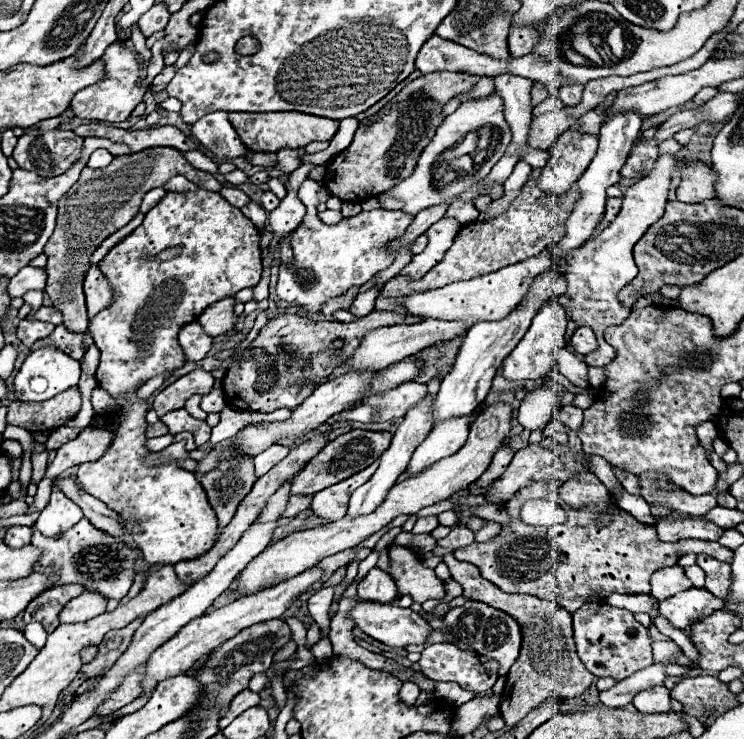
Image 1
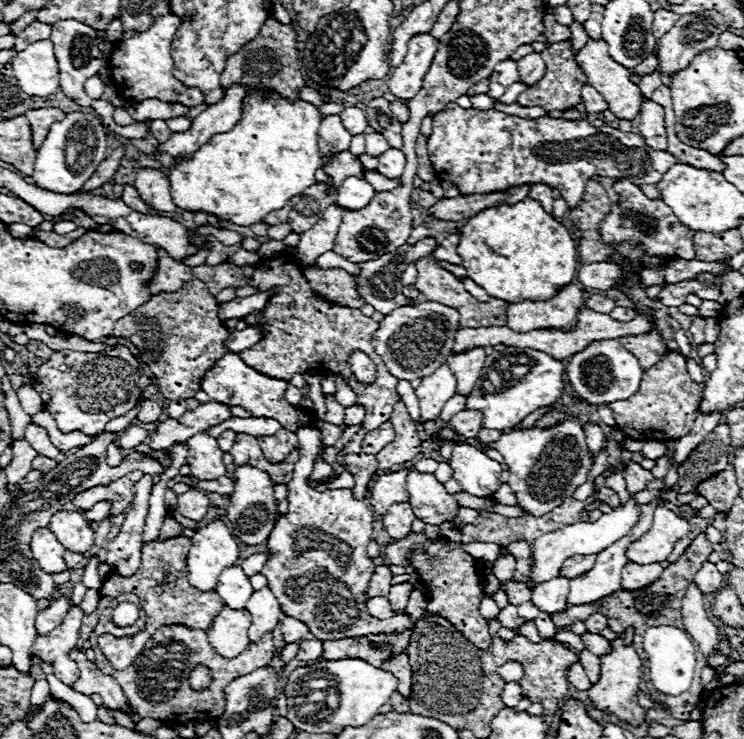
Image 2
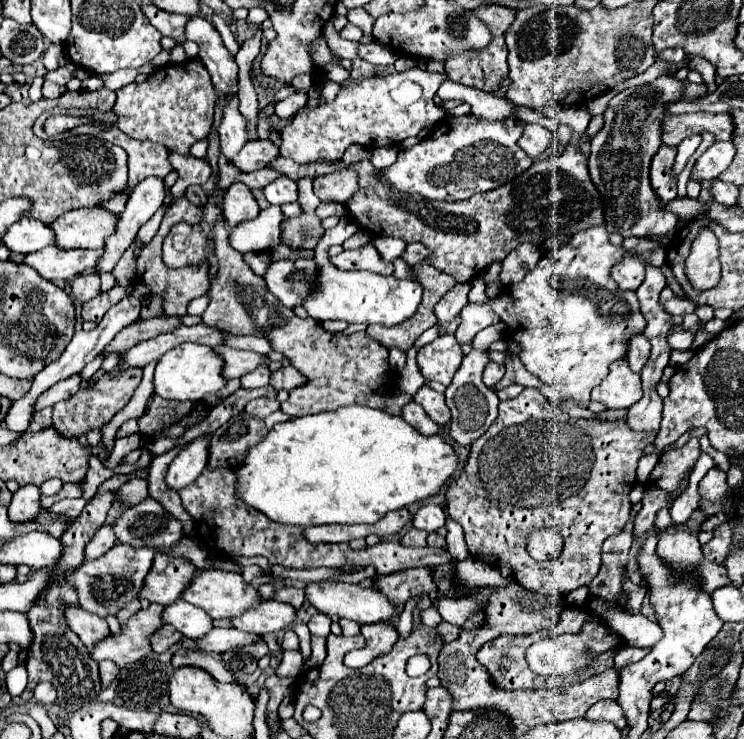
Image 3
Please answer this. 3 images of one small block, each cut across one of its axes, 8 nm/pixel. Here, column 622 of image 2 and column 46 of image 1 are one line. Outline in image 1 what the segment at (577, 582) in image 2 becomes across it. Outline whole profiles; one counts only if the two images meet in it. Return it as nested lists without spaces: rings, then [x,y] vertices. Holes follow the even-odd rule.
[[[86,518],[80,520],[72,530],[66,530],[60,534],[60,538],[44,538],[36,526],[32,526],[32,546],[42,550],[42,558],[36,564],[34,572],[46,570],[50,564],[58,568],[58,578],[52,582],[52,586],[62,584],[82,584],[88,590],[98,590],[106,598],[122,600],[130,590],[130,576],[134,574],[134,560],[136,552],[122,544],[120,540],[102,534],[96,530]]]

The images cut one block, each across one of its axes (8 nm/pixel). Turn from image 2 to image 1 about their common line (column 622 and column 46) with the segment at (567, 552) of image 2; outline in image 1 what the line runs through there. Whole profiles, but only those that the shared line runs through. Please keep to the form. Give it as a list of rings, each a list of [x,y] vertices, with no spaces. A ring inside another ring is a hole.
[[[52,492],[48,506],[40,512],[36,520],[36,528],[44,536],[56,536],[68,528],[72,528],[82,516],[82,510],[66,498],[62,492]]]

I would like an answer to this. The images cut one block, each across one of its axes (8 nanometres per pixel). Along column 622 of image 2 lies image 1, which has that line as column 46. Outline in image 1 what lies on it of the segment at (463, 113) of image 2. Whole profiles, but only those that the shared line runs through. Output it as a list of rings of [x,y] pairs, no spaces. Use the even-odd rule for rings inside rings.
[[[32,130],[18,138],[12,158],[28,172],[54,178],[56,174],[70,170],[70,166],[80,160],[82,146],[84,140],[70,130]]]

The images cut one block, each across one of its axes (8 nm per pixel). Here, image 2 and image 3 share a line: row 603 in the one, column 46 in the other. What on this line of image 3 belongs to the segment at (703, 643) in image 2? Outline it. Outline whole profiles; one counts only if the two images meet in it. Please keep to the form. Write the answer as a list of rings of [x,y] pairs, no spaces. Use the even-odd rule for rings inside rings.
[[[40,682],[36,688],[34,688],[34,700],[40,702],[40,704],[54,704],[56,702],[56,690],[50,682]]]

